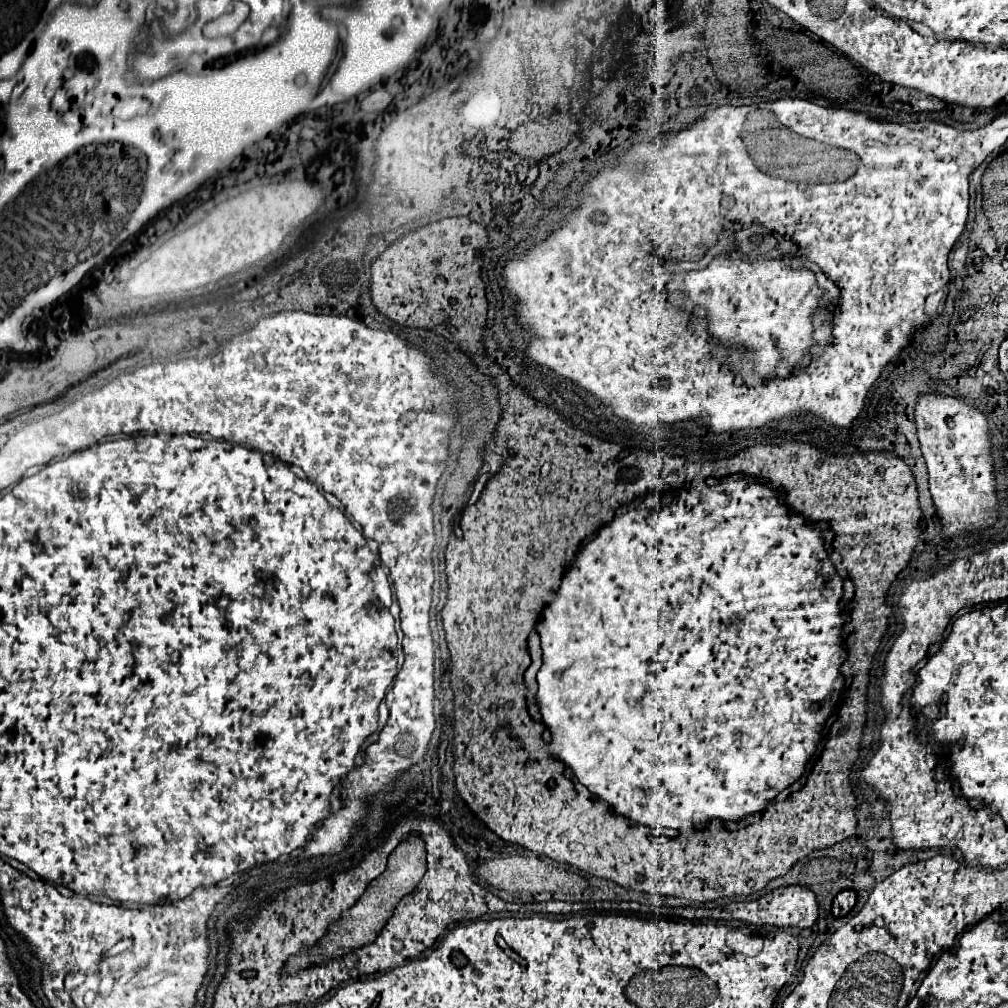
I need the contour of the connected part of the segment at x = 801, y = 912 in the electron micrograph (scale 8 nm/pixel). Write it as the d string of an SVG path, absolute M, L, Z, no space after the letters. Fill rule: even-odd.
M803 885L781 887L765 897L743 903L743 919L753 925L809 929L819 917L817 897Z

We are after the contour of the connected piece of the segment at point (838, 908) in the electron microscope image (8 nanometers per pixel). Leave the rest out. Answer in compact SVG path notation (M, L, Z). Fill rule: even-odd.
M847 889L847 891L841 891L837 893L835 901L833 901L833 915L835 917L845 917L857 903L857 893Z

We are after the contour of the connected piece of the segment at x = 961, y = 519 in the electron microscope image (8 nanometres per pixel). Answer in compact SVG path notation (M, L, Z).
M925 393L915 407L921 453L929 471L929 491L945 537L993 527L997 513L997 483L993 475L993 441L985 415L959 397Z

